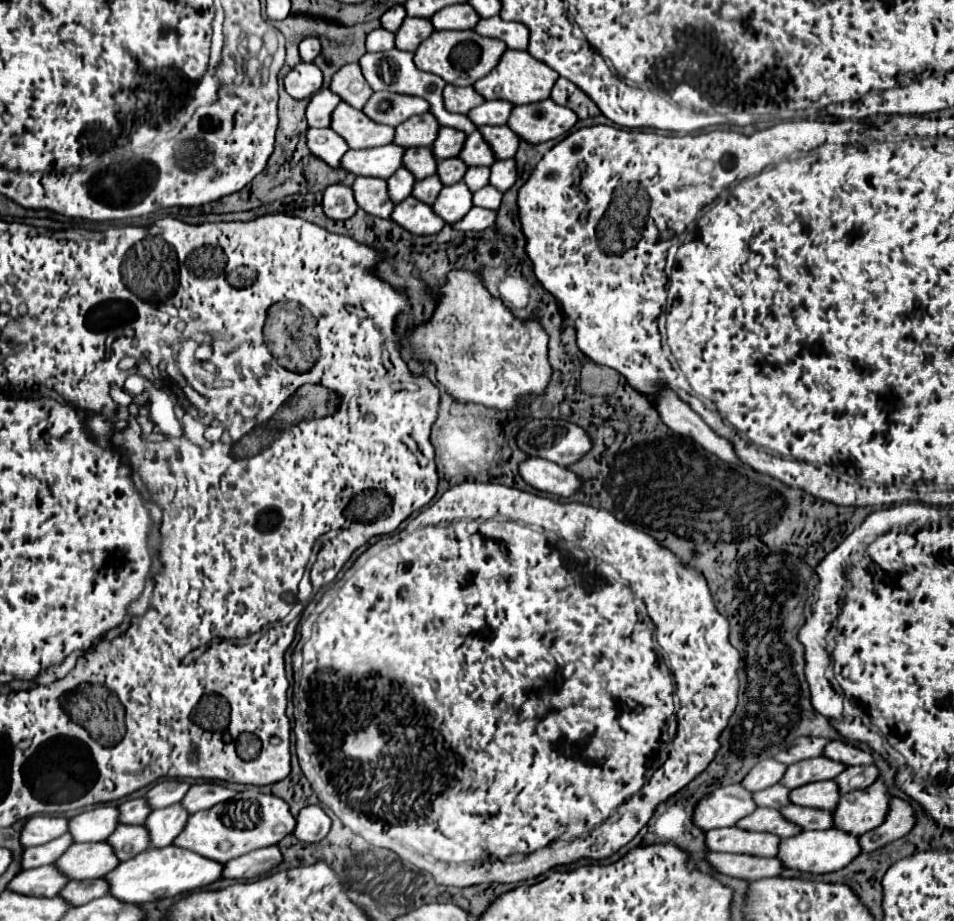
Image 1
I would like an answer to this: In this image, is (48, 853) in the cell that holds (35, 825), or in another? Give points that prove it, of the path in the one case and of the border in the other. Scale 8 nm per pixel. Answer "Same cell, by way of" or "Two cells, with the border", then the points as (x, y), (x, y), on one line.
Two cells, with the border (24, 849), (35, 846), (42, 846), (43, 844), (47, 844), (47, 842), (55, 840), (55, 838), (59, 838), (59, 836), (68, 833)

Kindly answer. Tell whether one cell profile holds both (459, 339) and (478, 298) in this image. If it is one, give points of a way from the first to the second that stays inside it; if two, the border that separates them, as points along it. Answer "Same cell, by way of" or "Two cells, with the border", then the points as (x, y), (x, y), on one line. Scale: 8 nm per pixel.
Same cell, by way of (474, 322)

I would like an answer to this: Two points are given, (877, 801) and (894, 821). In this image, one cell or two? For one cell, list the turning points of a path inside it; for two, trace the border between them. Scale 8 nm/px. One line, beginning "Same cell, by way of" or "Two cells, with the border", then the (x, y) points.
Two cells, with the border (858, 837), (874, 830), (883, 823), (889, 811), (890, 798)

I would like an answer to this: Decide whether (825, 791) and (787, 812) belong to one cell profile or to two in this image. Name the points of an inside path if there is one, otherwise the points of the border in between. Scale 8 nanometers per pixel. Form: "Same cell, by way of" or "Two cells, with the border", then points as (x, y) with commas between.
Two cells, with the border (790, 803), (795, 806), (804, 806), (805, 808), (824, 810), (832, 813)

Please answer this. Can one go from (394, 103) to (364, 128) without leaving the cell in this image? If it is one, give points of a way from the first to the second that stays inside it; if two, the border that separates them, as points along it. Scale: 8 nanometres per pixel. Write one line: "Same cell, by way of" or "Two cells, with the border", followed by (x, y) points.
Two cells, with the border (362, 110), (363, 114), (373, 122), (395, 128)

